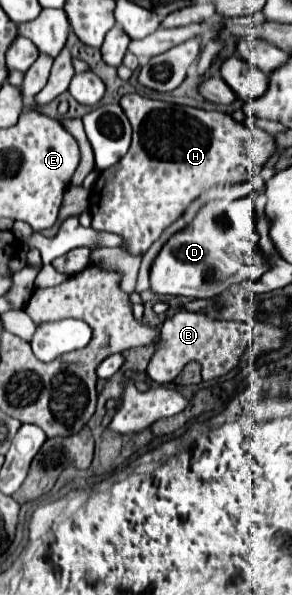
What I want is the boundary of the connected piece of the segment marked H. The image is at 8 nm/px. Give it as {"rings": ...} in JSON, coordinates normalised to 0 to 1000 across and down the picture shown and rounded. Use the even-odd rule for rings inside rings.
{"rings":[[[469,156],[421,160],[408,173],[455,213],[455,240],[408,281],[346,287],[305,331],[305,358],[318,365],[312,382],[332,388],[401,392],[435,412],[428,418],[455,429],[490,429],[551,392],[599,375],[640,348],[723,314],[818,311],[887,294],[908,274],[942,257],[942,234],[921,224],[887,224],[887,234],[839,207],[798,203],[784,193],[750,187],[695,187],[668,180],[620,180],[565,170],[483,163]]]}

